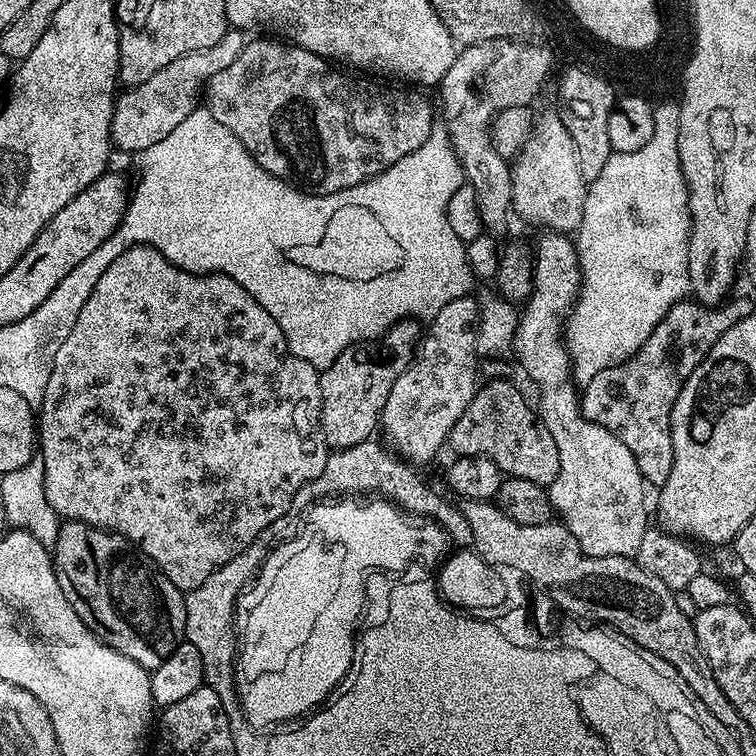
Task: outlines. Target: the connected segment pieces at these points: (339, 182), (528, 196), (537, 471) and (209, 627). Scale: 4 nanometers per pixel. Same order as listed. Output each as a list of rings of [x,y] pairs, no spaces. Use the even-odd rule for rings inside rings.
[[[252,38],[245,43],[242,54],[238,54],[238,58],[234,58],[234,62],[230,62],[230,66],[226,66],[226,70],[218,70],[218,74],[214,74],[214,78],[208,80],[206,106],[210,110],[210,114],[214,114],[214,118],[218,118],[218,122],[222,122],[222,126],[226,126],[226,130],[230,130],[230,134],[234,134],[240,139],[242,146],[246,146],[246,150],[258,162],[258,166],[262,166],[270,174],[278,177],[283,177],[285,175],[284,171],[289,168],[297,176],[295,179],[303,191],[313,192],[316,196],[334,194],[338,190],[358,186],[358,182],[369,180],[370,177],[376,176],[382,170],[394,166],[394,162],[398,162],[398,158],[406,158],[406,154],[418,150],[418,146],[422,146],[422,142],[426,142],[426,138],[430,138],[430,130],[434,123],[431,102],[426,97],[419,96],[416,93],[419,91],[413,90],[411,87],[396,86],[400,88],[391,88],[388,85],[391,83],[380,82],[384,84],[375,84],[372,80],[375,79],[361,78],[359,75],[349,74],[337,67],[335,63],[325,60],[324,57],[305,48],[299,48],[298,45],[291,42],[285,42],[283,39]]]
[[[552,114],[544,120],[544,136],[529,135],[520,153],[511,161],[512,170],[512,212],[532,224],[545,224],[545,229],[561,234],[575,233],[582,222],[584,203],[588,193],[588,184],[582,178],[582,170],[578,170],[578,158],[574,150],[574,142],[560,121],[559,115]]]
[[[492,380],[489,384],[481,383],[476,389],[474,398],[462,410],[462,418],[454,422],[454,430],[450,430],[447,447],[453,448],[456,456],[481,456],[490,458],[498,466],[505,477],[526,478],[526,482],[534,482],[547,489],[548,485],[558,478],[558,446],[554,446],[554,438],[550,430],[546,430],[540,421],[537,409],[528,405],[528,400],[508,380]]]
[[[369,438],[356,446],[335,449],[335,451],[329,455],[326,466],[322,470],[322,474],[318,474],[318,478],[314,478],[306,486],[302,486],[302,490],[298,490],[298,494],[294,494],[294,502],[290,506],[290,510],[286,510],[286,514],[282,514],[282,518],[278,518],[278,522],[270,522],[270,526],[266,526],[266,530],[261,536],[246,550],[242,550],[242,554],[238,554],[238,558],[230,558],[230,562],[226,562],[226,566],[214,570],[210,574],[210,578],[206,578],[206,582],[202,582],[200,588],[195,588],[193,592],[185,595],[186,626],[184,627],[184,635],[187,643],[193,644],[202,658],[204,683],[207,687],[218,688],[218,682],[222,682],[222,678],[226,680],[226,674],[230,672],[229,656],[232,656],[232,648],[236,644],[234,613],[236,611],[236,601],[242,589],[253,579],[254,574],[259,572],[260,565],[268,559],[270,550],[274,550],[274,546],[285,544],[287,540],[292,539],[297,529],[296,516],[298,515],[298,508],[303,504],[307,504],[308,500],[313,500],[314,496],[320,496],[321,493],[330,495],[340,490],[354,490],[367,494],[379,494],[385,496],[386,499],[397,501],[398,506],[407,505],[410,508],[414,508],[416,511],[423,512],[423,514],[430,515],[436,519],[436,523],[443,528],[445,537],[456,536],[456,546],[471,545],[472,535],[470,534],[470,526],[466,522],[463,511],[461,511],[457,505],[455,508],[454,505],[447,504],[447,502],[416,473],[419,471],[417,471],[413,465],[395,458],[386,448],[384,450],[380,445],[375,444],[374,441],[375,439]]]

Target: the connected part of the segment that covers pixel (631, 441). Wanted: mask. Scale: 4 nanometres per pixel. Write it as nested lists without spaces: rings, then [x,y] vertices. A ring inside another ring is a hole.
[[[692,298],[680,300],[670,309],[670,311],[668,311],[666,318],[662,318],[662,322],[658,322],[658,326],[654,326],[654,334],[650,334],[650,338],[646,338],[646,342],[631,358],[626,362],[615,364],[606,370],[602,370],[602,374],[594,374],[594,378],[590,378],[590,382],[583,385],[580,398],[580,409],[584,411],[584,417],[590,422],[594,422],[598,426],[610,430],[619,440],[626,442],[626,446],[630,446],[630,450],[634,454],[634,462],[638,462],[638,470],[642,470],[644,479],[649,485],[653,484],[653,486],[659,486],[666,482],[666,478],[670,478],[670,466],[674,466],[674,446],[672,445],[672,431],[670,430],[670,414],[672,413],[674,402],[678,398],[678,394],[686,382],[686,378],[690,378],[690,374],[700,365],[702,358],[706,358],[706,354],[710,354],[714,342],[718,342],[718,338],[722,338],[722,334],[726,334],[726,330],[730,330],[730,326],[734,326],[739,320],[746,318],[746,314],[750,314],[750,310],[753,307],[753,301],[735,300],[735,298],[729,299],[719,306],[701,304]]]

